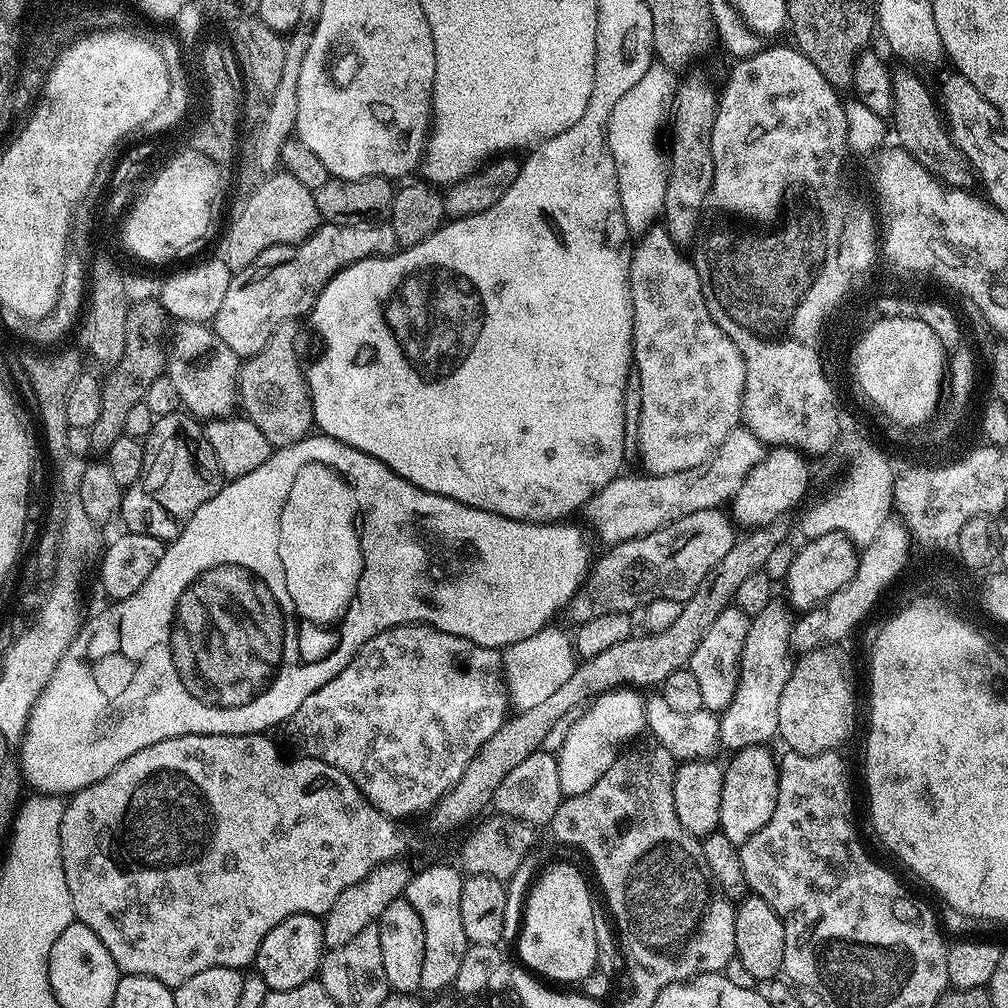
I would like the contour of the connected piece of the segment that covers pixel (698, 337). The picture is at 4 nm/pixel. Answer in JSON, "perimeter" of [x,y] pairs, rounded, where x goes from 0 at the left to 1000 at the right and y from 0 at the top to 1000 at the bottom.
{"perimeter":[[[648,224],[644,230],[638,231],[630,239],[625,260],[625,288],[627,289],[627,307],[629,308],[629,323],[627,324],[627,356],[629,365],[636,376],[636,418],[633,419],[633,433],[630,443],[635,444],[635,456],[639,459],[638,467],[645,472],[673,470],[681,466],[694,466],[706,455],[708,449],[720,438],[720,435],[728,426],[735,424],[738,411],[738,393],[741,383],[740,359],[728,343],[726,336],[714,326],[712,319],[704,312],[700,296],[696,292],[696,280],[692,276],[692,268],[686,257],[679,255],[676,243],[663,231],[659,224]]]}

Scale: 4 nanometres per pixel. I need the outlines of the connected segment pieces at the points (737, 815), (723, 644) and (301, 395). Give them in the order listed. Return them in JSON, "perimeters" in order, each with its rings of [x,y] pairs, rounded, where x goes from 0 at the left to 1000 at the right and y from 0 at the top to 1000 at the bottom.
{"perimeters":[[[[761,741],[738,743],[731,747],[718,762],[716,776],[716,804],[714,805],[713,824],[724,831],[731,839],[738,837],[760,815],[764,815],[764,808],[768,808],[768,800],[772,792],[772,772],[774,764],[771,751],[762,747]]],[[[724,602],[712,609],[712,614],[700,625],[696,637],[692,637],[692,645],[683,654],[681,662],[688,669],[692,681],[696,684],[696,694],[703,706],[715,707],[728,692],[728,685],[734,672],[734,650],[736,641],[740,641],[740,625],[744,625],[746,616],[732,602]]],[[[289,324],[278,325],[270,332],[270,337],[256,351],[245,354],[238,362],[238,372],[234,374],[234,388],[236,390],[236,405],[246,414],[260,431],[264,431],[264,438],[268,438],[271,445],[283,444],[292,438],[302,436],[311,428],[310,396],[306,390],[306,375],[303,362],[298,362],[298,353],[293,349],[294,333]]]]}

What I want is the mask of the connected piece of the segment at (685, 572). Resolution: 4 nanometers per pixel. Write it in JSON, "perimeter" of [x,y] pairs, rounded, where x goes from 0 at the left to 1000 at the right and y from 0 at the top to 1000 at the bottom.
{"perimeter":[[[705,504],[704,506],[692,506],[692,510],[685,510],[657,526],[649,526],[649,530],[634,532],[632,536],[622,536],[616,540],[606,543],[595,568],[586,576],[587,596],[579,603],[577,609],[579,615],[584,615],[597,609],[613,609],[622,607],[624,609],[638,604],[640,599],[649,597],[653,593],[665,593],[666,595],[681,596],[690,588],[702,572],[724,550],[724,546],[730,540],[732,529],[728,521],[727,513],[721,507]]]}

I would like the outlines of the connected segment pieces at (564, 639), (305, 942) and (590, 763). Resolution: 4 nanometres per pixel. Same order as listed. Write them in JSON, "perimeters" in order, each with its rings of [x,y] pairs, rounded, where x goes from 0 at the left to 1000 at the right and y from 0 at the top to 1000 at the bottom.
{"perimeters":[[[[547,622],[537,627],[535,631],[527,631],[525,635],[519,635],[499,644],[505,689],[509,697],[514,698],[515,703],[519,704],[542,696],[542,692],[548,691],[553,685],[557,684],[571,665],[573,648],[569,642],[568,632],[564,628],[563,631],[558,624],[552,622]]],[[[292,907],[284,911],[284,915],[276,915],[276,919],[260,931],[260,938],[256,938],[252,953],[252,964],[271,984],[292,982],[292,978],[300,978],[316,965],[317,954],[322,947],[320,912],[308,907]]],[[[626,681],[613,683],[590,691],[586,695],[579,714],[575,714],[560,730],[560,739],[554,745],[556,755],[556,774],[559,776],[561,790],[581,788],[593,776],[605,760],[620,745],[622,734],[627,734],[641,722],[639,700],[641,694],[632,684]]]]}

